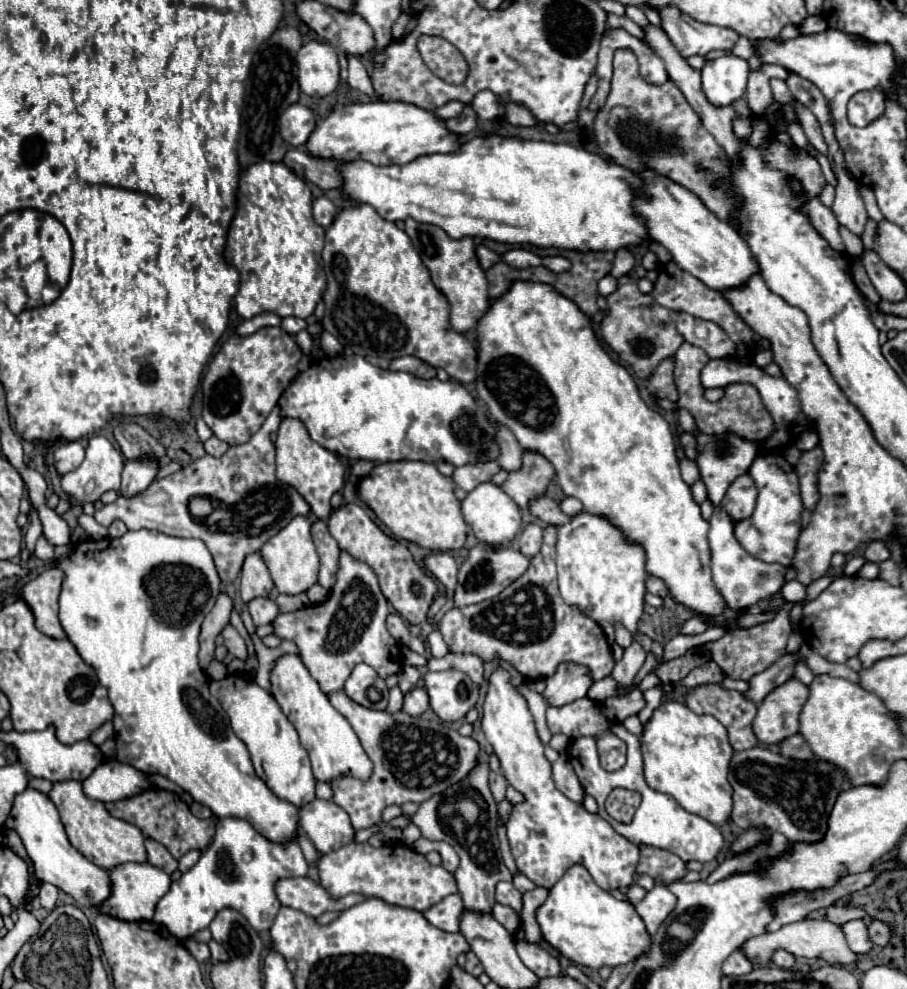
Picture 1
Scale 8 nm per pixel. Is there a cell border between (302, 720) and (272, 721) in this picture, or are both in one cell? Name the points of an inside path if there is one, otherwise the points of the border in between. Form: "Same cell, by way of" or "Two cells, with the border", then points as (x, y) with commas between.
Two cells, with the border (271, 692), (274, 699), (278, 702), (280, 709), (286, 715), (287, 721), (290, 721), (298, 732), (302, 747), (308, 751), (311, 768), (317, 781)

